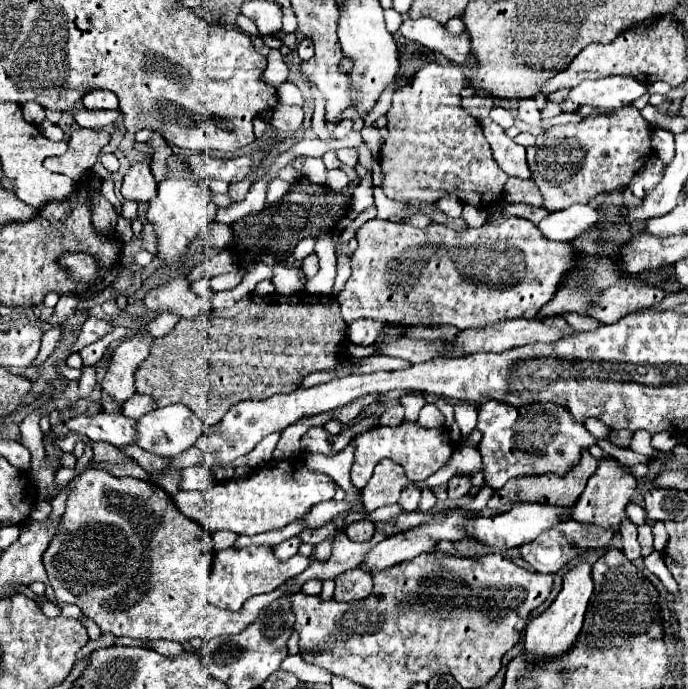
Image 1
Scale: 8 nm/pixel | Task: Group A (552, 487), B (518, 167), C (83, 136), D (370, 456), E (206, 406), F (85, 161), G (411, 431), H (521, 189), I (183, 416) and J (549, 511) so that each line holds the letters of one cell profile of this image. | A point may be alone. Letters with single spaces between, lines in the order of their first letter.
A
B
C F
D G
E
H
I
J

